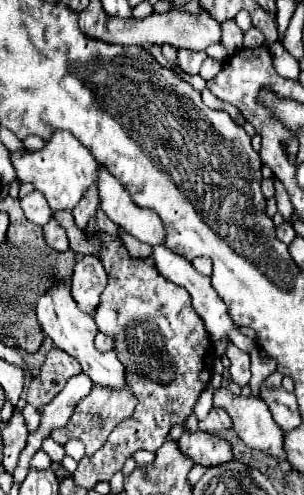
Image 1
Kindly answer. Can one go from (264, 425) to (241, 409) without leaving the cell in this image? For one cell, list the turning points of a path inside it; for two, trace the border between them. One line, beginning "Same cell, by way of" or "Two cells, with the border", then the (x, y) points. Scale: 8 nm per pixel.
Same cell, by way of (263, 417)

